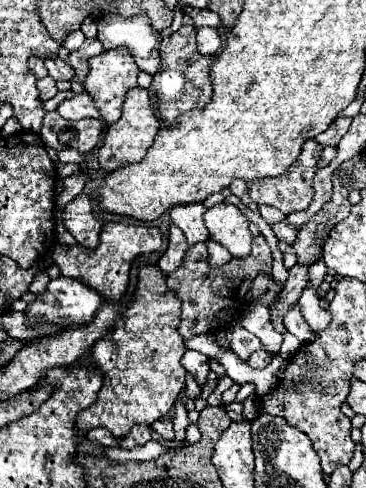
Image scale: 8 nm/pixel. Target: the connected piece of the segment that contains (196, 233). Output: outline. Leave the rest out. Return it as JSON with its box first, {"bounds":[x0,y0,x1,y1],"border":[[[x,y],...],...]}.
{"bounds":[170,204,208,244],"border":[[[186,204],[186,206],[176,206],[170,210],[170,220],[182,228],[188,244],[208,240],[208,230],[202,220],[204,212],[206,208],[202,204]]]}

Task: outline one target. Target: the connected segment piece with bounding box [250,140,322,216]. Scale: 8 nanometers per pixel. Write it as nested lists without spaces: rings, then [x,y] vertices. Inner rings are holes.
[[[306,140],[304,146],[302,146],[302,152],[300,156],[294,160],[294,164],[280,176],[276,178],[260,178],[256,182],[252,182],[250,186],[250,196],[256,204],[268,204],[268,206],[274,206],[278,210],[282,210],[286,216],[292,214],[292,212],[298,212],[298,210],[306,210],[308,204],[312,202],[314,198],[314,190],[312,190],[312,178],[316,174],[316,162],[320,158],[320,144],[316,144],[316,140]]]

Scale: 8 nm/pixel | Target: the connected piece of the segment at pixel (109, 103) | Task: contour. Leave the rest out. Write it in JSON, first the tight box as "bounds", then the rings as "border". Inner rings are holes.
{"bounds":[84,48,140,124],"border":[[[128,48],[106,50],[104,54],[90,58],[88,64],[90,64],[90,72],[88,72],[86,80],[84,80],[84,88],[92,96],[102,120],[106,124],[114,124],[120,118],[120,114],[122,114],[122,102],[124,102],[126,92],[136,86],[136,76],[138,76],[140,70],[134,64],[134,58],[130,56]]]}

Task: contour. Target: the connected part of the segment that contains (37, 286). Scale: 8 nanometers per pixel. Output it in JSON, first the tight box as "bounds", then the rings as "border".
{"bounds":[29,270,50,295],"border":[[[43,270],[38,274],[36,274],[31,285],[29,286],[29,291],[36,295],[42,294],[42,292],[44,292],[49,282],[50,282],[50,279],[46,271]]]}

